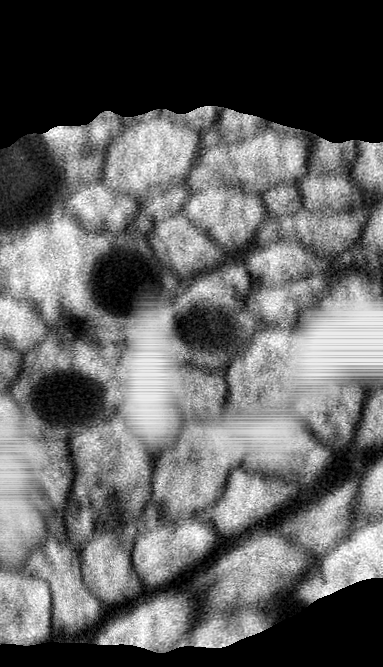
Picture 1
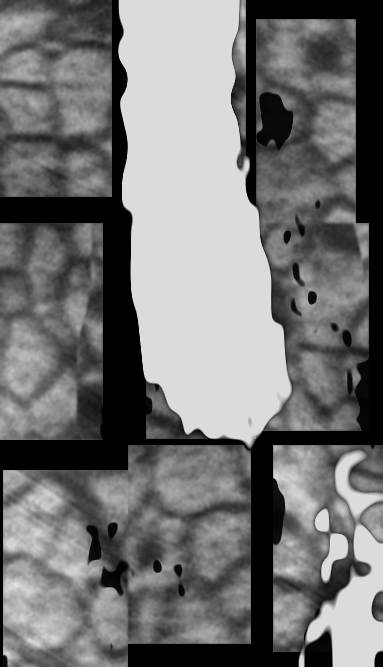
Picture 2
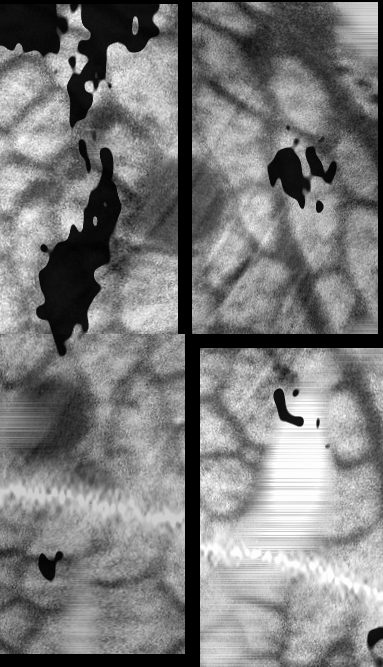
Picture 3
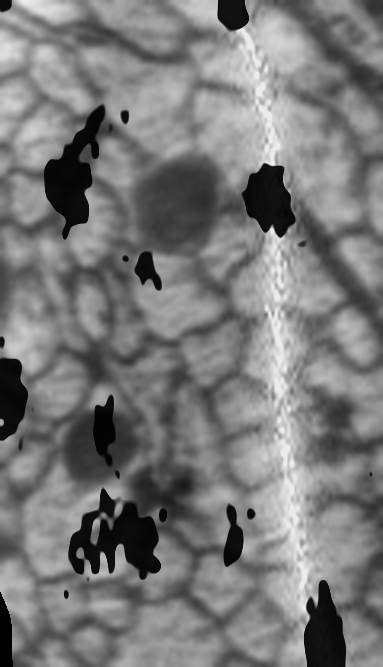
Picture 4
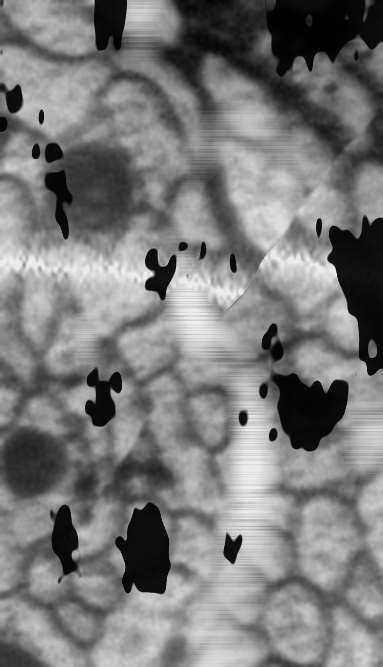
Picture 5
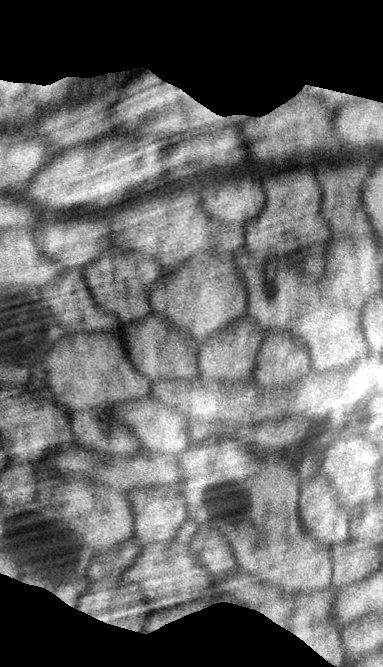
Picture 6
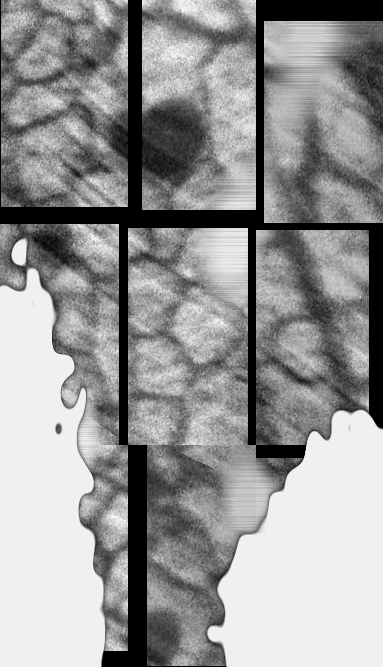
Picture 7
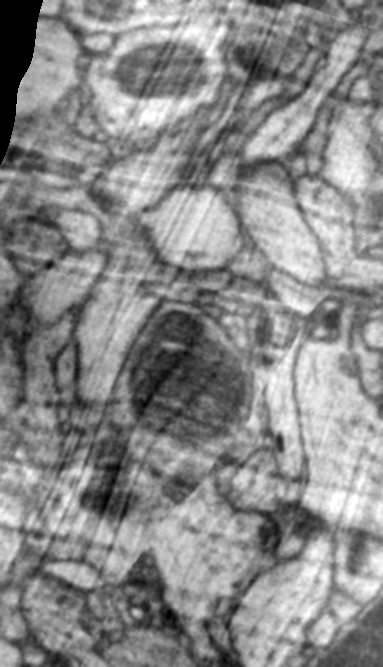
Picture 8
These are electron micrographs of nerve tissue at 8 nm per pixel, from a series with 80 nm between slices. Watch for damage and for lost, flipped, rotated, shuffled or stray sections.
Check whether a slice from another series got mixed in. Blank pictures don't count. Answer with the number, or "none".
8

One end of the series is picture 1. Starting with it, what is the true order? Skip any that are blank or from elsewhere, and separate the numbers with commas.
1, 2, 3, 4, 5, 6, 7

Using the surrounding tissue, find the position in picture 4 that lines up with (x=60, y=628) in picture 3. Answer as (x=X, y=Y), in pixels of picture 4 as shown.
(x=134, y=647)

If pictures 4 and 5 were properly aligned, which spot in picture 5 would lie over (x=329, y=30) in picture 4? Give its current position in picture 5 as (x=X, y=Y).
(x=255, y=56)

